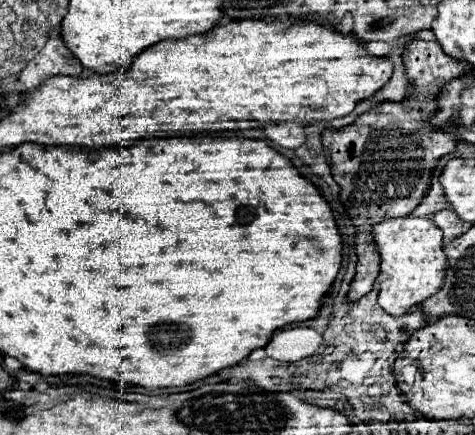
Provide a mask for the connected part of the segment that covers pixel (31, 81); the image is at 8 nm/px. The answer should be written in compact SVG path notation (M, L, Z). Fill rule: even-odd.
M51 36L45 48L23 68L19 82L25 86L27 92L39 88L49 76L81 76L83 66L65 46L59 36Z

